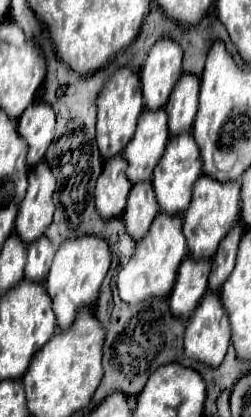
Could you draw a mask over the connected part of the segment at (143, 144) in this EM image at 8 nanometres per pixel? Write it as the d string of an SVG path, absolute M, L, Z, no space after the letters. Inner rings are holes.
M163 108L159 110L143 110L139 116L139 124L135 128L135 136L129 140L123 150L123 158L127 160L127 176L131 182L149 180L153 176L153 168L159 162L163 148L169 140L167 130L167 114Z

